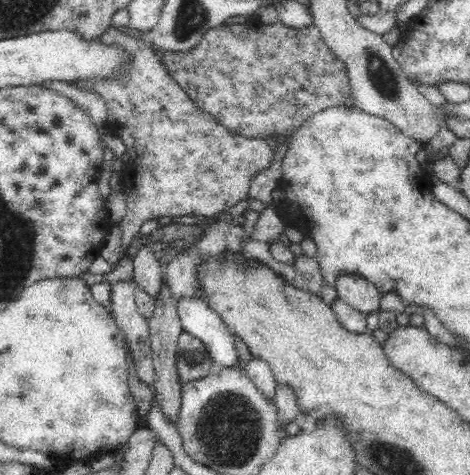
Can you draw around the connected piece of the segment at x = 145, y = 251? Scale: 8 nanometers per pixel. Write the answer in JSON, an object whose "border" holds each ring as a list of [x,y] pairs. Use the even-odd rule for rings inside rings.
{"border":[[[142,245],[131,259],[131,262],[138,288],[155,299],[158,292],[160,292],[162,278],[165,276],[164,266],[160,264],[148,245]]]}

